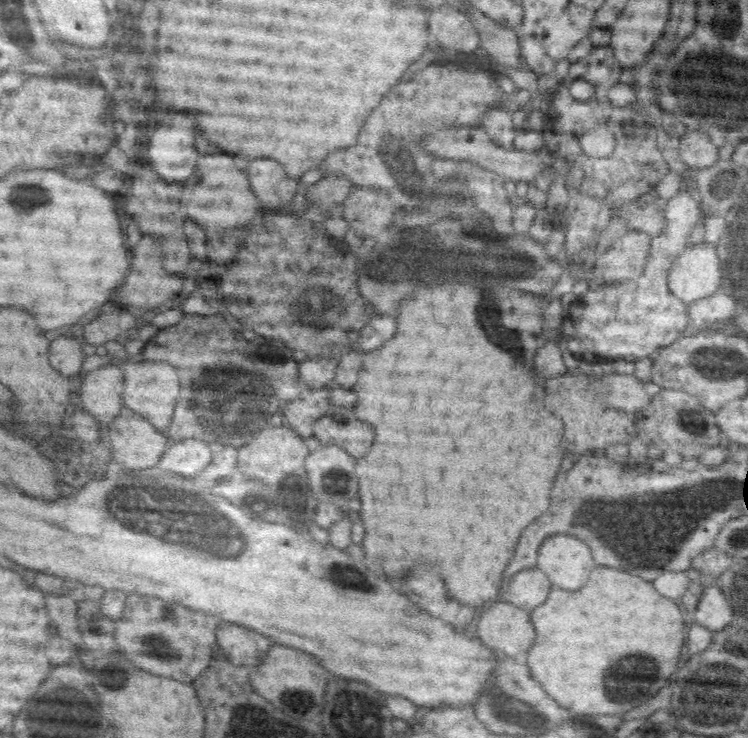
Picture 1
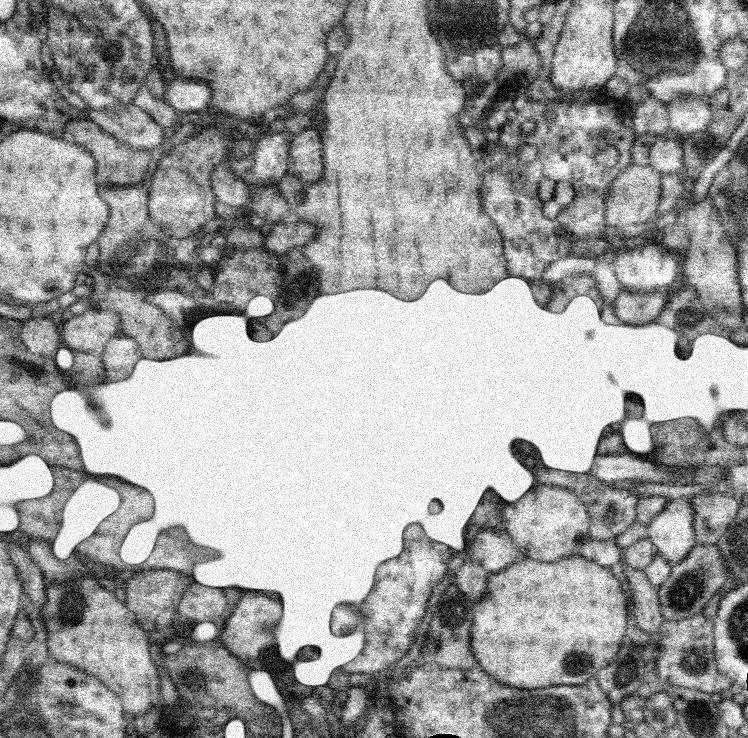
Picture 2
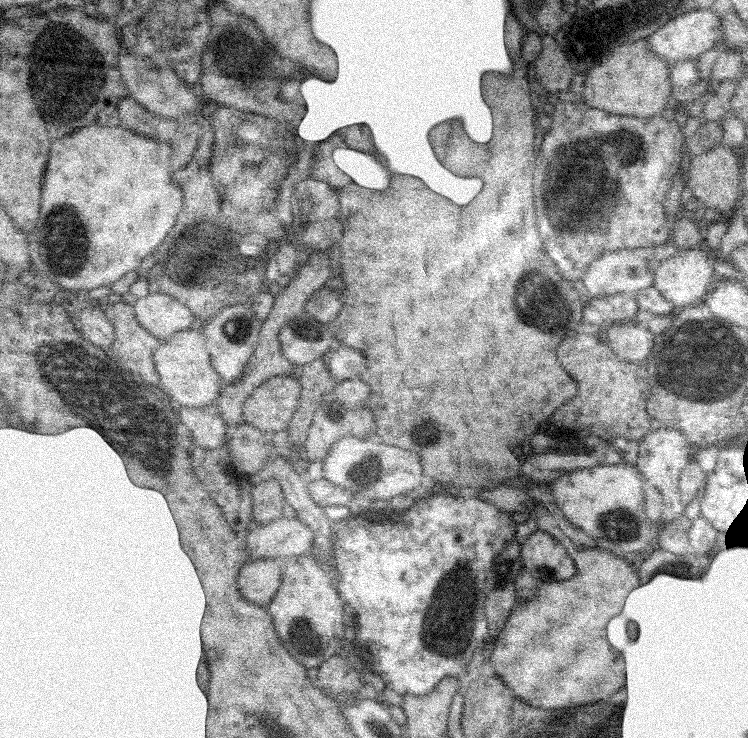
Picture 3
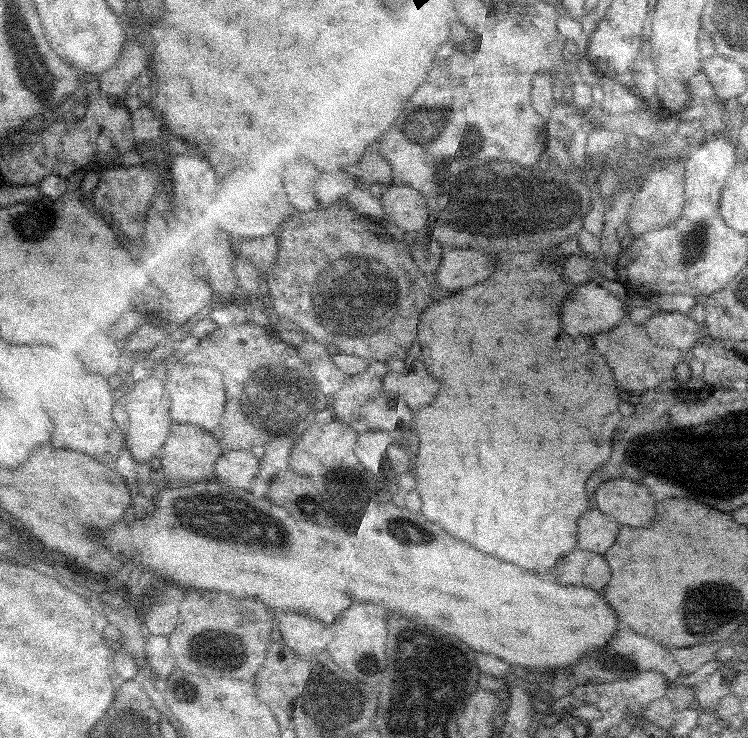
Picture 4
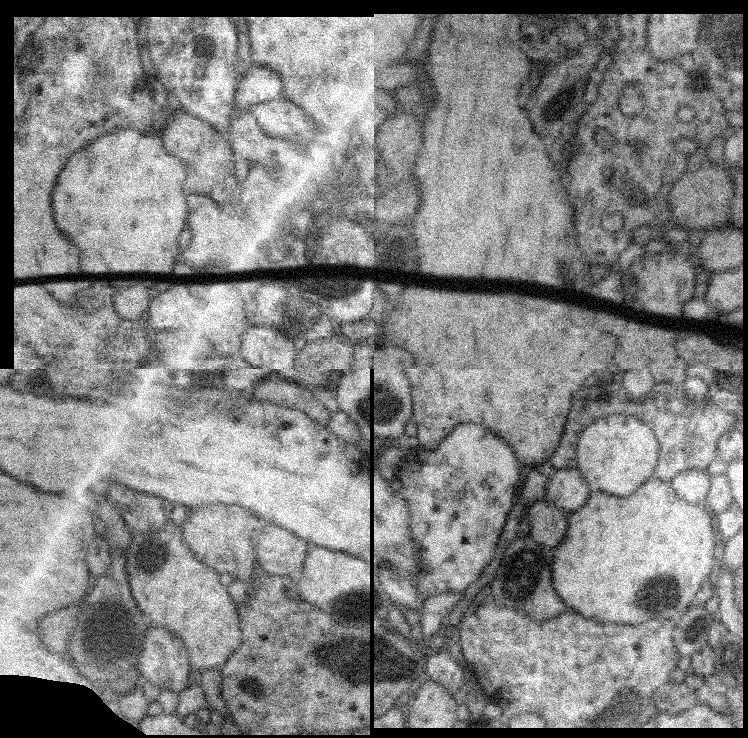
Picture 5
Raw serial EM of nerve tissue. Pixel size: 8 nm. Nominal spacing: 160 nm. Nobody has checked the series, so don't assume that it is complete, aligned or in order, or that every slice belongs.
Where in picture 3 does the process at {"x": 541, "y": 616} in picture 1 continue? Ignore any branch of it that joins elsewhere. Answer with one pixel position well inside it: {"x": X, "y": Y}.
{"x": 581, "y": 640}

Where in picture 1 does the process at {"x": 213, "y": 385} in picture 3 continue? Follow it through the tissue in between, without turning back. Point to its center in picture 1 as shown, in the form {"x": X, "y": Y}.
{"x": 152, "y": 388}

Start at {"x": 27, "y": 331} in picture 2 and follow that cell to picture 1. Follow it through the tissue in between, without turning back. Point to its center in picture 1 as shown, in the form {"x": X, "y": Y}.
{"x": 67, "y": 355}

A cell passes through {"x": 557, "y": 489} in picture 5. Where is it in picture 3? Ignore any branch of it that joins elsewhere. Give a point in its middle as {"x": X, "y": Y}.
{"x": 544, "y": 557}

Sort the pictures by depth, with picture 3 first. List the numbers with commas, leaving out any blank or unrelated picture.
3, 2, 5, 1, 4

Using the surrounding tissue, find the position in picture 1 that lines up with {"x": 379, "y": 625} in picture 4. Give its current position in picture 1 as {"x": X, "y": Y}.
{"x": 307, "y": 665}

